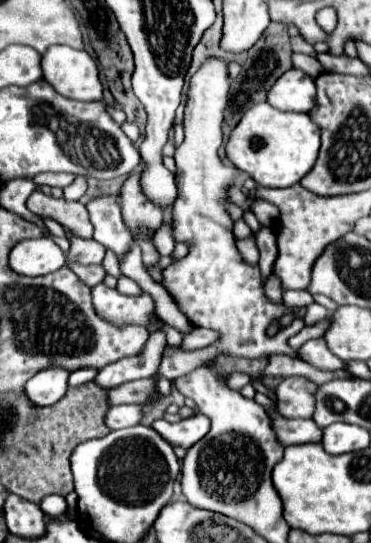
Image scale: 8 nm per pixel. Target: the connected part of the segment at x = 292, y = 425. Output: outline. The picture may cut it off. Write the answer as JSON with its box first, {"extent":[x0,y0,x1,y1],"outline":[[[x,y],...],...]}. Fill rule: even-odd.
{"extent":[254,394,322,446],"outline":[[[256,394],[254,400],[266,408],[272,430],[278,438],[278,442],[282,446],[290,446],[290,444],[306,444],[306,442],[320,442],[322,438],[322,430],[316,426],[314,420],[290,420],[290,418],[282,418],[280,414],[276,414],[276,402],[270,400],[264,394]]]}

